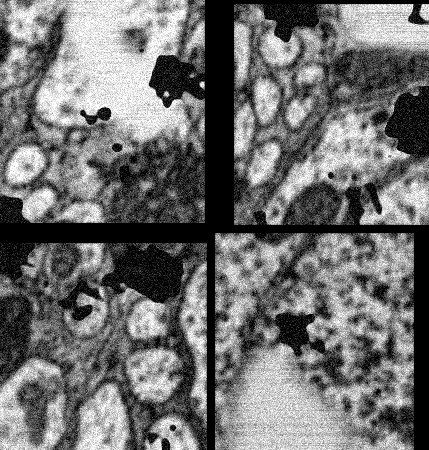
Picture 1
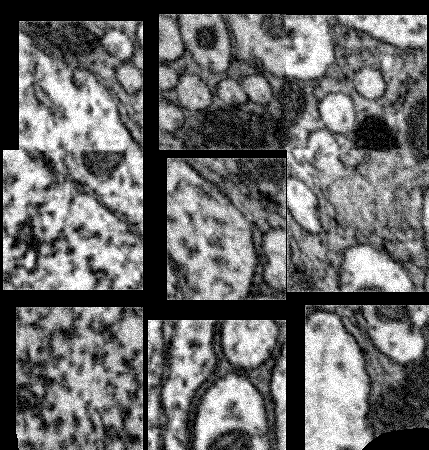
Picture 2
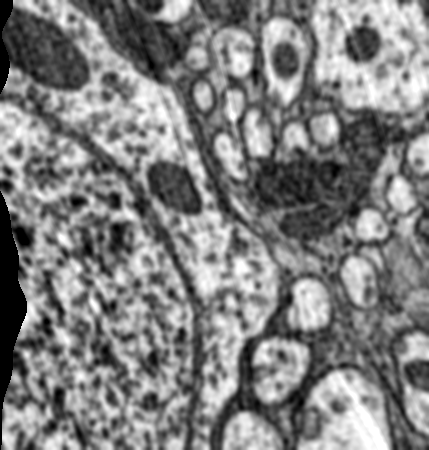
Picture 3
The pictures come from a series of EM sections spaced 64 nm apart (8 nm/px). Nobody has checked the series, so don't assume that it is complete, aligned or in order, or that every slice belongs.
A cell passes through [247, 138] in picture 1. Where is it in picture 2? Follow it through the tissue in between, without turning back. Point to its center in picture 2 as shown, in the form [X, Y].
[193, 93]

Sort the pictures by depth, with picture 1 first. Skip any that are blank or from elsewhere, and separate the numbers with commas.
1, 3, 2

